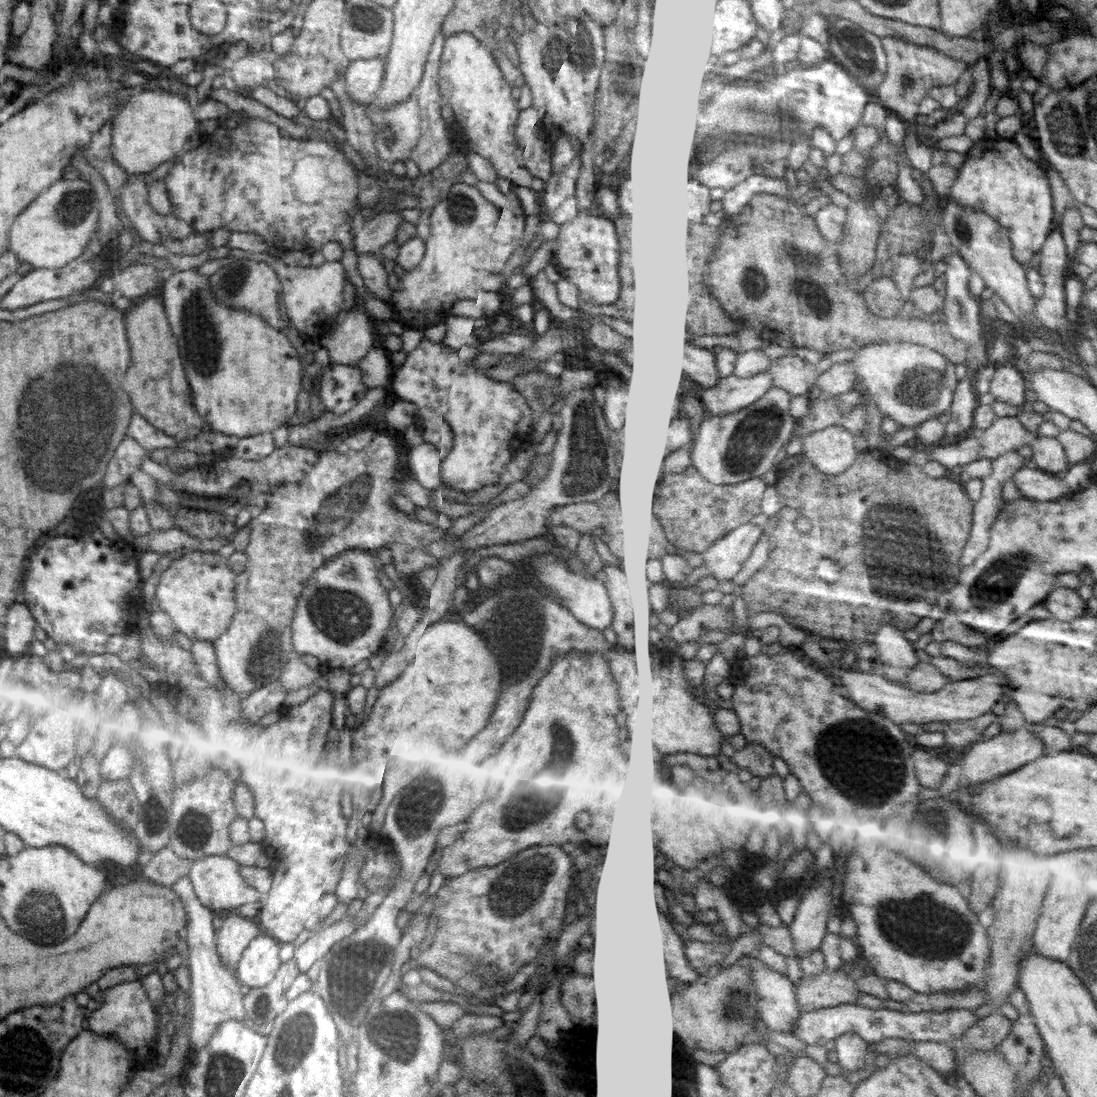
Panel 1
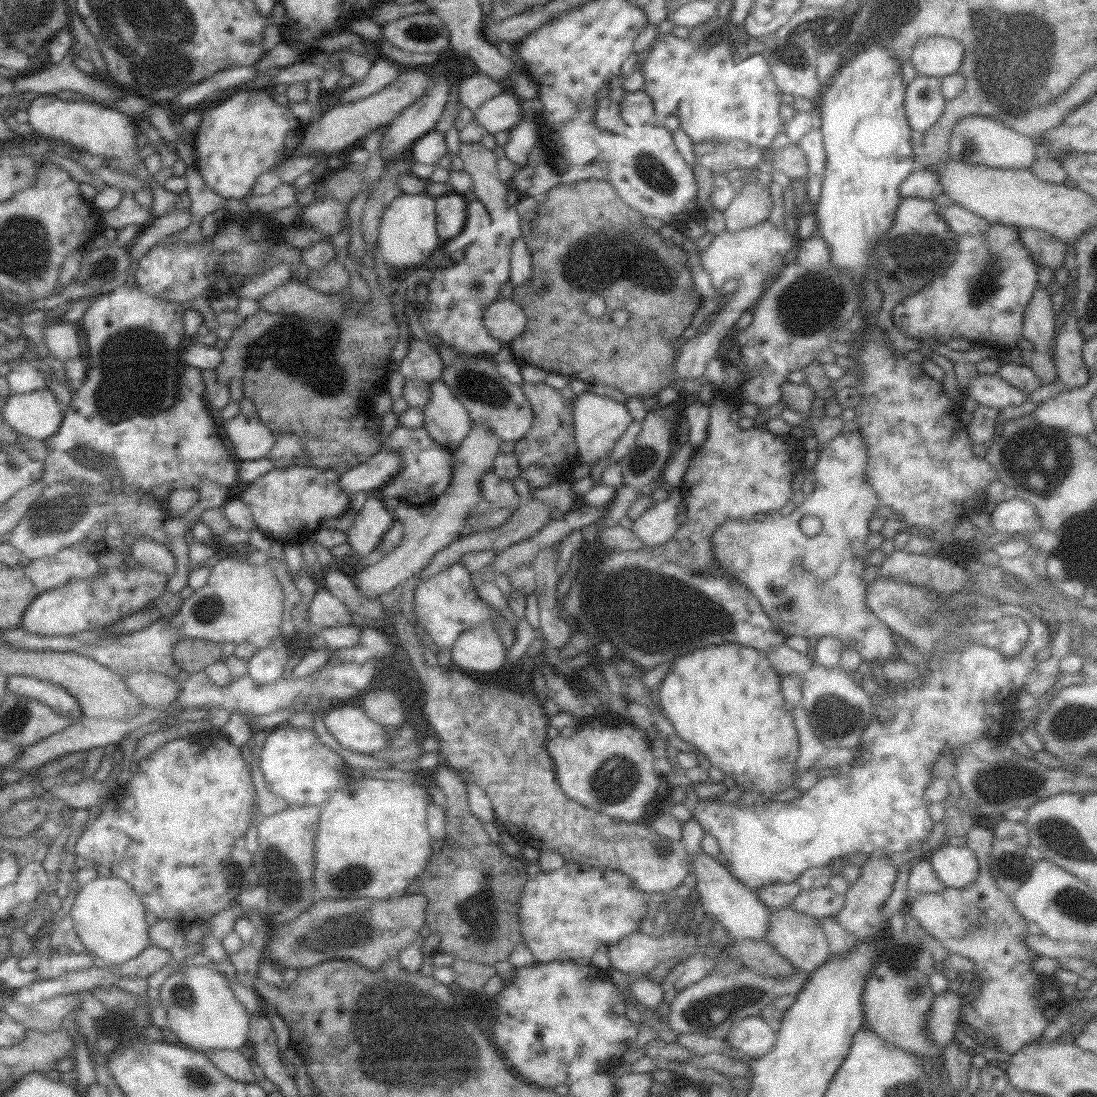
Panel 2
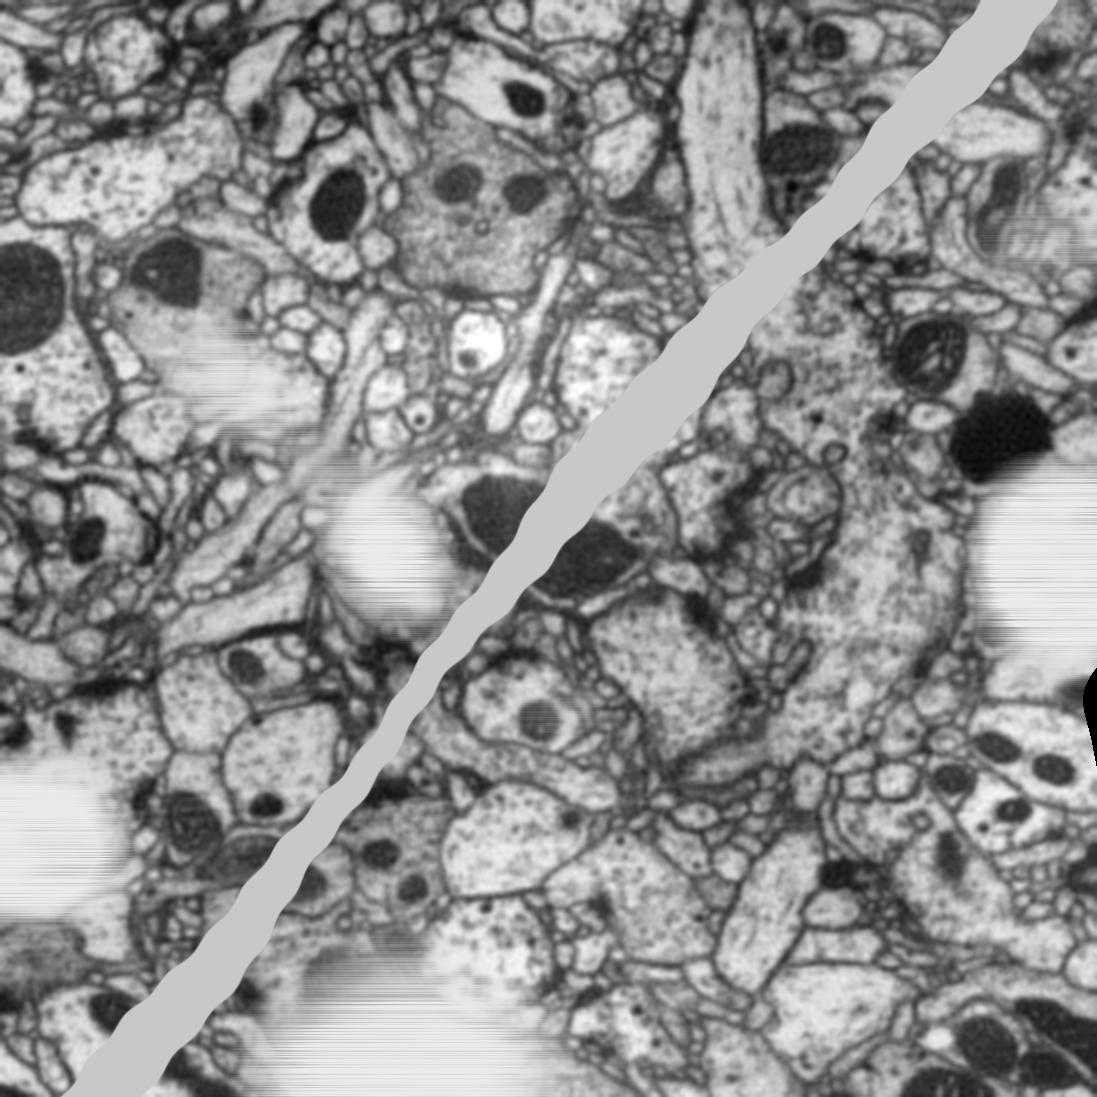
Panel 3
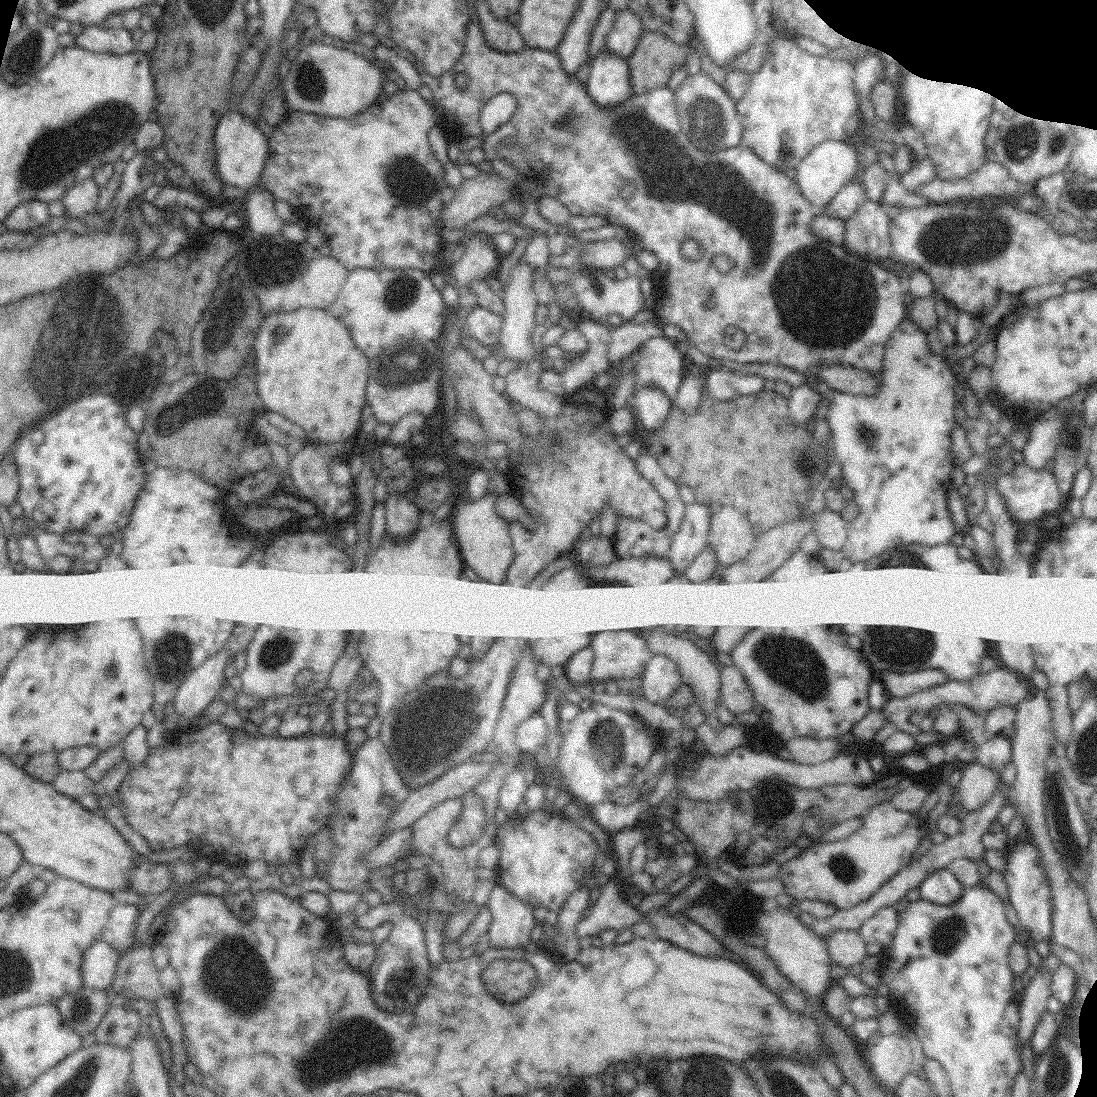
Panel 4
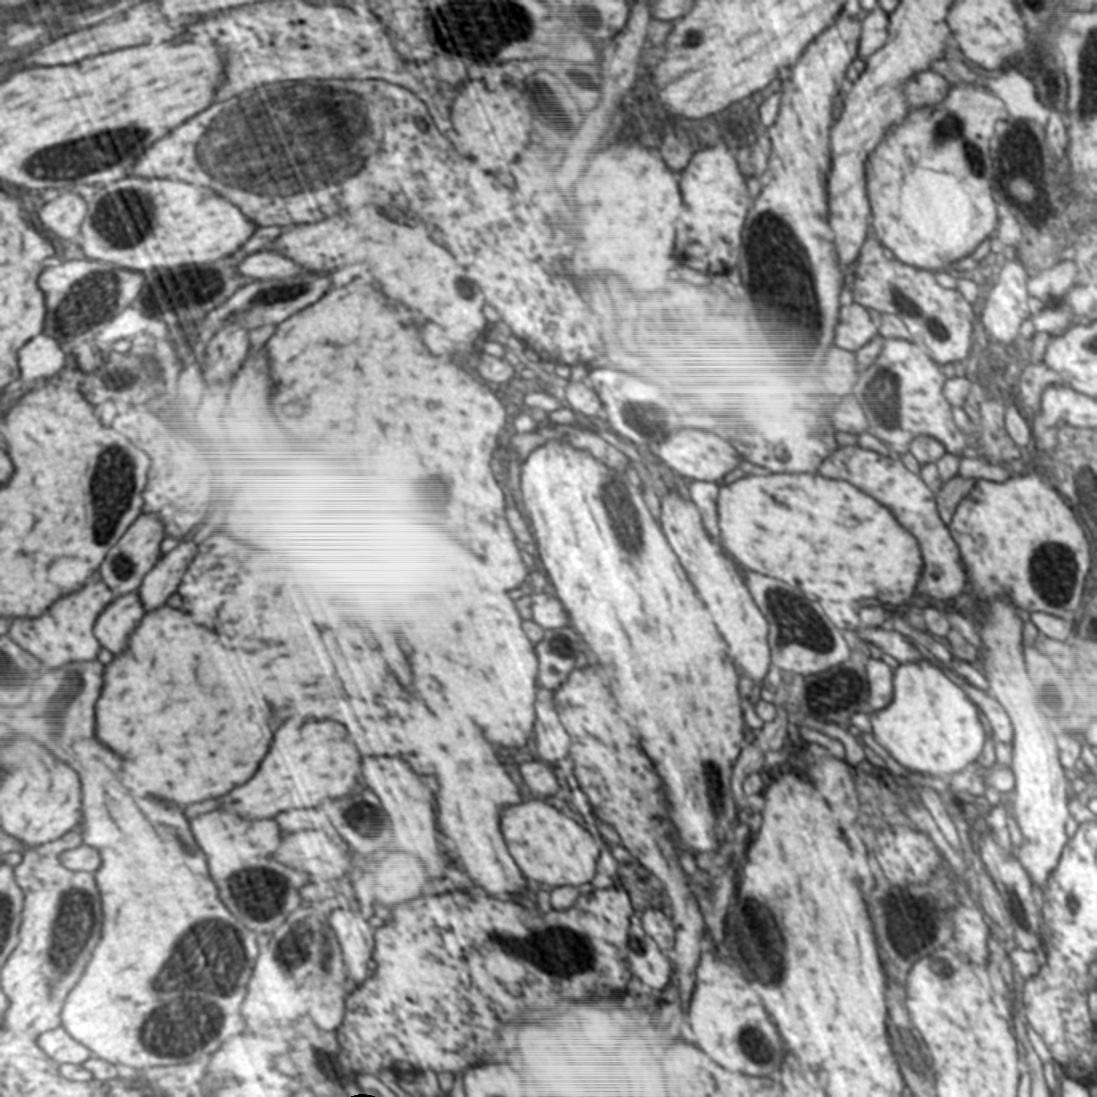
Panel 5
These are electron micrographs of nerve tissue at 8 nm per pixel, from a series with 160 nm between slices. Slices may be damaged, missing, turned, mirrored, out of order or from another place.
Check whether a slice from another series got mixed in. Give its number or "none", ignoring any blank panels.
5

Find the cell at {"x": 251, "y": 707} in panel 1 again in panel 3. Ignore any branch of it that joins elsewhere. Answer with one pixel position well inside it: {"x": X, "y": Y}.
{"x": 685, "y": 847}

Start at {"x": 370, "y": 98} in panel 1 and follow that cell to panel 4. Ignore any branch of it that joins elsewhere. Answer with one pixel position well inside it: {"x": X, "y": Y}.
{"x": 572, "y": 50}

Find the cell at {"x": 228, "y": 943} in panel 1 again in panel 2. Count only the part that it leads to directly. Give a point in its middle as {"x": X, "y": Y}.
{"x": 923, "y": 880}

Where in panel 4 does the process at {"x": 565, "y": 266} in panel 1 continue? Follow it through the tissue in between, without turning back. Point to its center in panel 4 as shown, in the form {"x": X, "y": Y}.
{"x": 659, "y": 366}

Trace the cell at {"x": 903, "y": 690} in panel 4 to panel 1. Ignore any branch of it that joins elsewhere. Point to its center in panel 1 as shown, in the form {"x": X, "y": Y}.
{"x": 909, "y": 383}

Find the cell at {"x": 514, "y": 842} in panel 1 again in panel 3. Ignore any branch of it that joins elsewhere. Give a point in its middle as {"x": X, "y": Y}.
{"x": 714, "y": 484}

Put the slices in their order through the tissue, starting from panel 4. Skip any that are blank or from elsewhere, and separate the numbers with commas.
4, 3, 2, 1

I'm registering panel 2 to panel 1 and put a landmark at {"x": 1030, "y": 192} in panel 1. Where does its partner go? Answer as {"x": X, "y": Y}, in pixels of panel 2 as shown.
{"x": 229, "y": 114}

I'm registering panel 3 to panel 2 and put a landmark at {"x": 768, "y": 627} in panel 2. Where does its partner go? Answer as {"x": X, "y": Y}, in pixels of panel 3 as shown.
{"x": 691, "y": 562}

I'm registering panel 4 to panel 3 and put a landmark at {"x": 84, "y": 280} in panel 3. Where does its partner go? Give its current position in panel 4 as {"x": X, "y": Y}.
{"x": 817, "y": 368}

